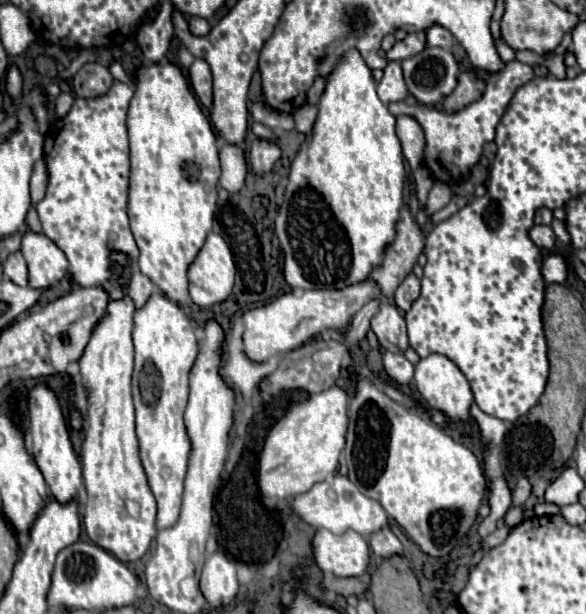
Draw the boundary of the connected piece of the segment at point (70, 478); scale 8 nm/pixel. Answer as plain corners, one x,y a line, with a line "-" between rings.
36,385
30,391
28,421
30,421
28,431
32,433
32,457
44,475
50,495
54,499
60,499
60,503
68,503
68,499
76,499
82,487
82,467
80,467
80,461
76,459
72,441
70,441
70,431
62,415
60,403
46,385

